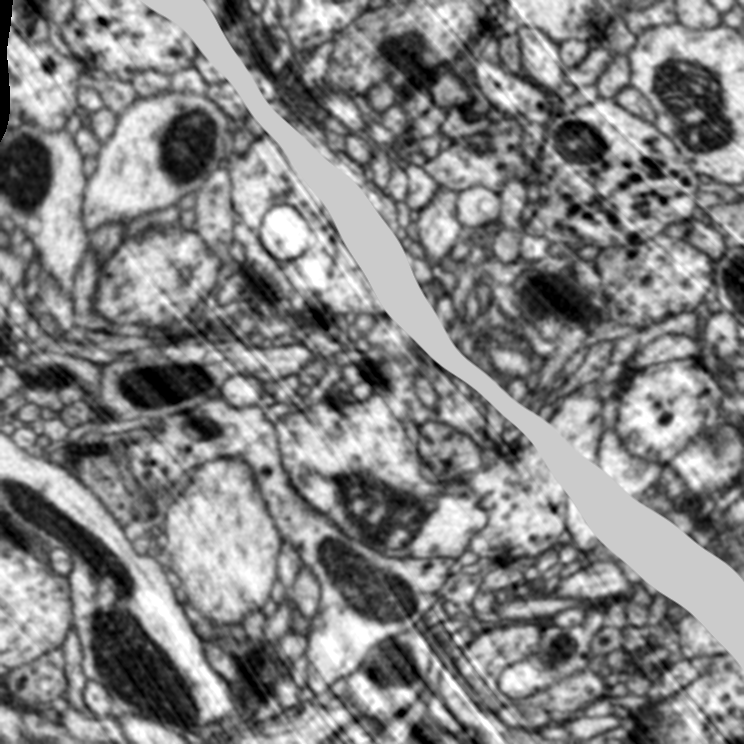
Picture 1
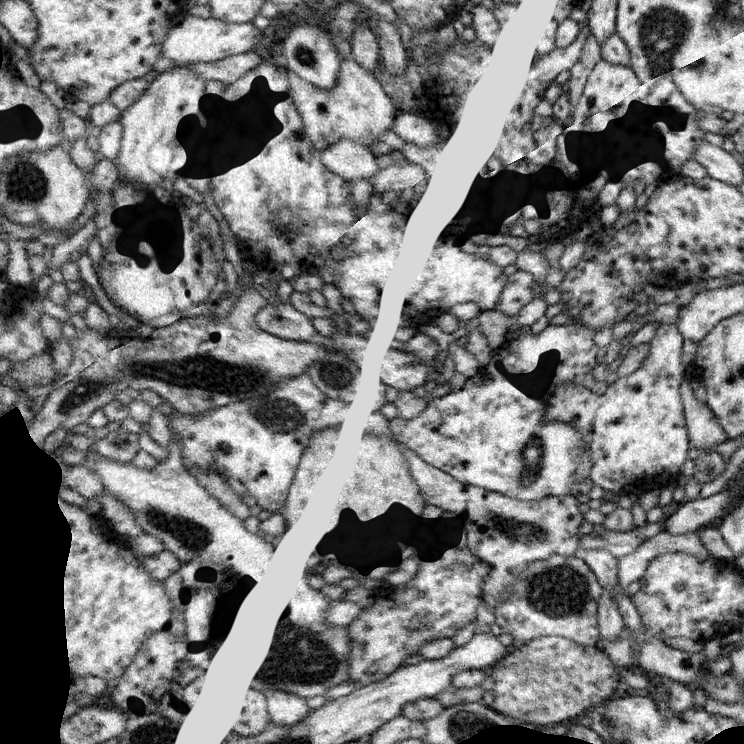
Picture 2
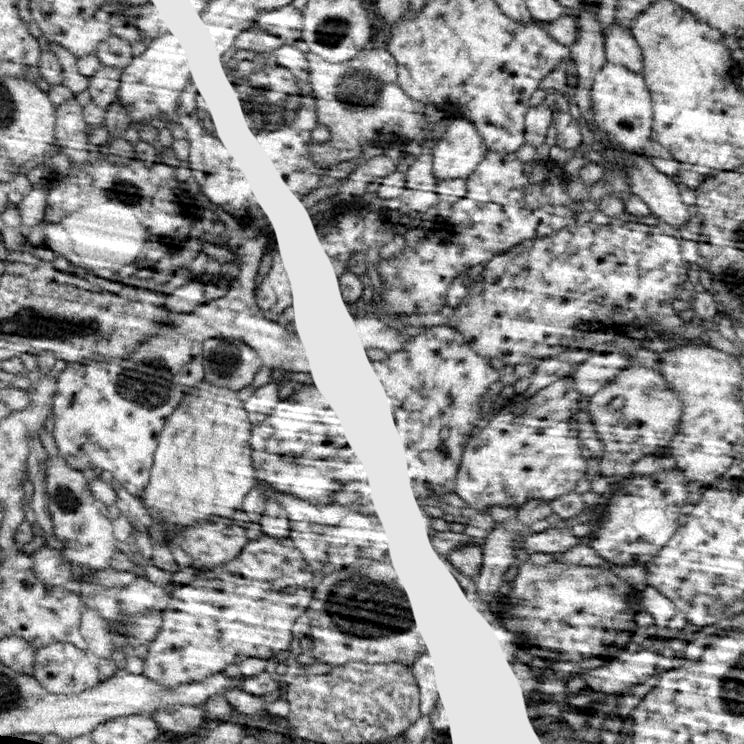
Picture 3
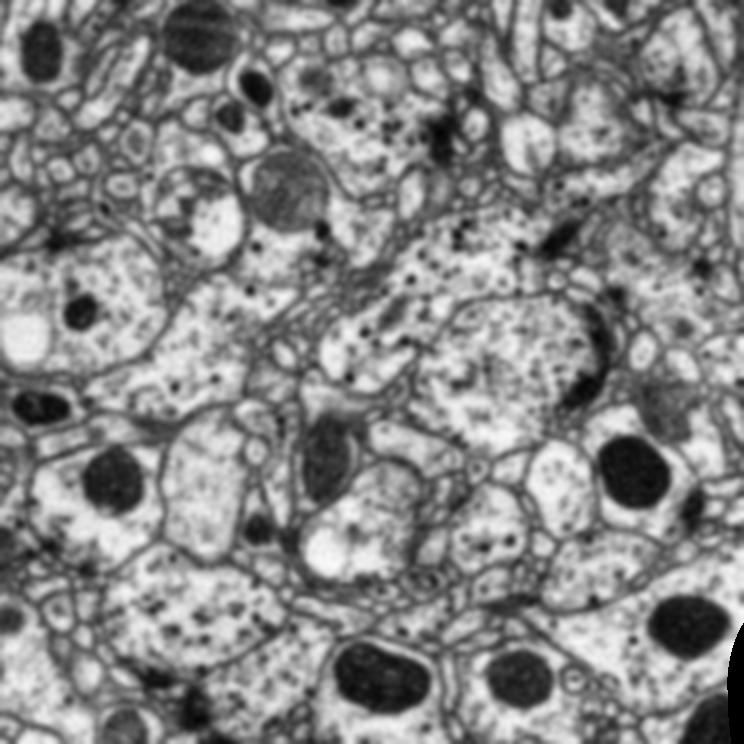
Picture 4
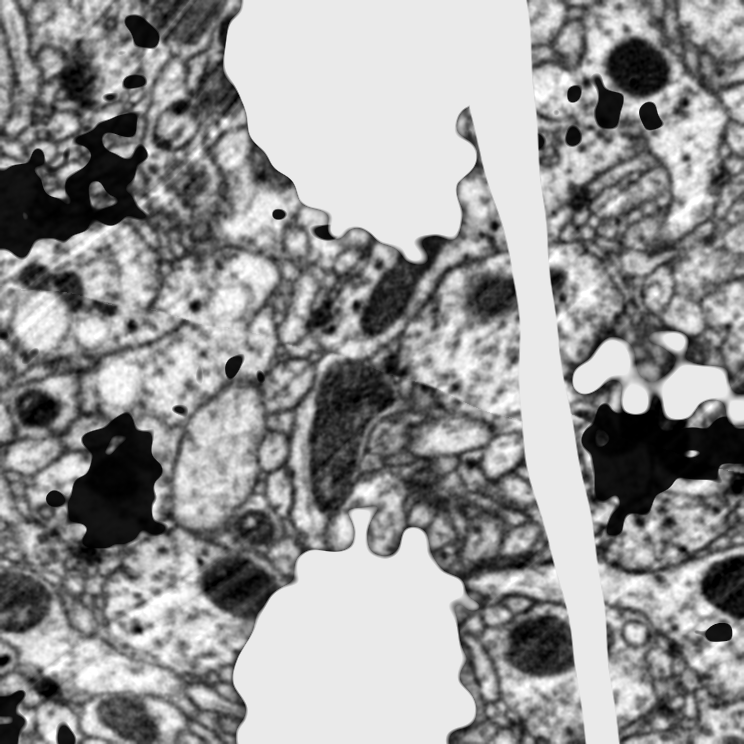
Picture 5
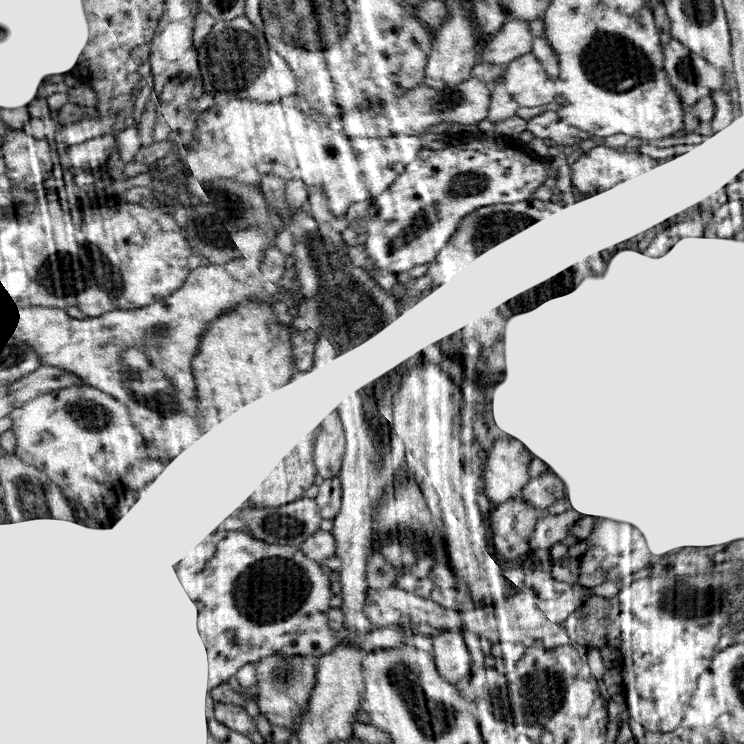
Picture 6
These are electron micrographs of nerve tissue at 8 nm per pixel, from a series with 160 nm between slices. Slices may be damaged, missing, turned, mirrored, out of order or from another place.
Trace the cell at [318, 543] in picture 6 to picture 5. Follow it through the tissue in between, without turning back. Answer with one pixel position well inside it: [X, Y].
[289, 556]

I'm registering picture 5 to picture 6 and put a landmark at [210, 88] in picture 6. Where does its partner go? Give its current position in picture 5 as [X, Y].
[210, 121]

